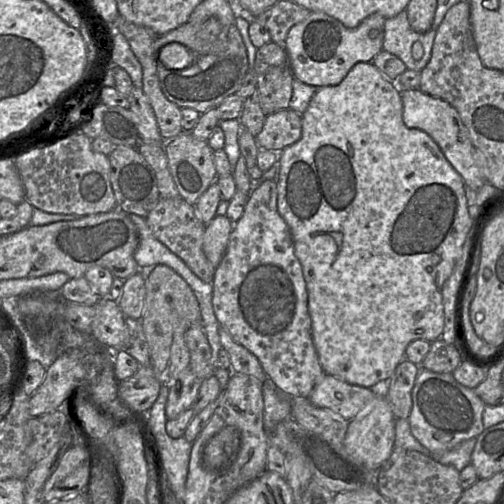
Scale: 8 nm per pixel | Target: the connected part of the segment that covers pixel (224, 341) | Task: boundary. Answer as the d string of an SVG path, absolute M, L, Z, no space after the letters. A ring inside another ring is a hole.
M220 327L219 335L222 347L229 354L232 364L232 373L253 376L263 384L268 377L258 358L244 346L235 342L223 327Z

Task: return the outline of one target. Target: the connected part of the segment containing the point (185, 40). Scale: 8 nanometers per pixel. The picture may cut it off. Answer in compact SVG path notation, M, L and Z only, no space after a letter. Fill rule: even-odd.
M211 17L202 23L185 23L153 43L159 84L166 98L178 107L191 108L200 114L217 108L228 96L235 94L246 76L249 65L246 47L236 24L224 25ZM169 43L180 43L195 54L195 62L183 70L169 70L159 60L160 49Z

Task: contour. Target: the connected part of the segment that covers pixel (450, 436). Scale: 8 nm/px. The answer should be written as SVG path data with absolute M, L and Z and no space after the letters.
M420 367L412 390L412 410L408 421L413 436L425 448L445 451L484 431L482 417L485 406L473 389L458 383L451 373L435 373Z

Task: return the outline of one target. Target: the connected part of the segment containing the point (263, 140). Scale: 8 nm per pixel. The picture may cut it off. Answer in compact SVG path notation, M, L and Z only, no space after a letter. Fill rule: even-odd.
M283 109L267 115L261 132L256 136L260 149L283 151L302 135L302 115Z

